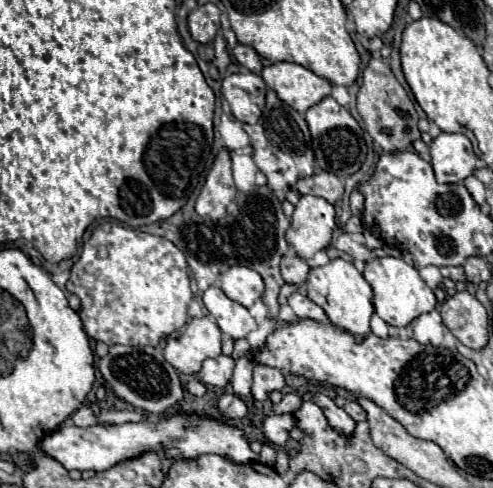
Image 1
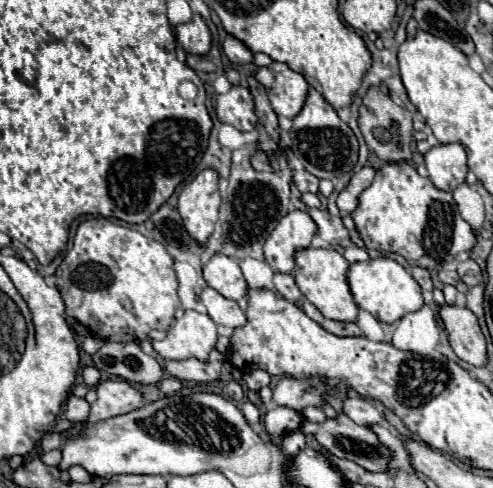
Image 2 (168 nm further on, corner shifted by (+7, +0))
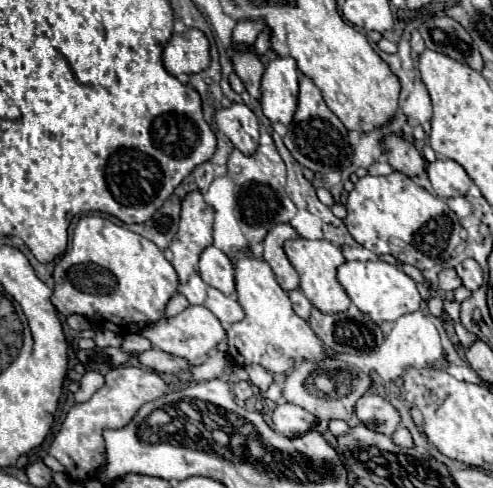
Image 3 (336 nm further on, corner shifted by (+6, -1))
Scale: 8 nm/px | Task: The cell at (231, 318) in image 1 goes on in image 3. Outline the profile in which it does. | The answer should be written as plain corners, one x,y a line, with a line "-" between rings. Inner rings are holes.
207,288
207,300
205,300
205,306
221,320
221,322
239,322
243,320
243,308
239,306
237,300
233,300
231,296
225,296
221,294
217,288

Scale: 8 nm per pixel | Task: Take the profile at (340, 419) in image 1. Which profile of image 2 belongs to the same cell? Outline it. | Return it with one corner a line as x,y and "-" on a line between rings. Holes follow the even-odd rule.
338,413
338,417
334,419
326,419
324,423
302,423
300,431
304,435
312,435
322,447
326,447
332,455
340,457
340,459
350,459
356,461
358,465
362,465
368,471
384,471
388,467
388,459
390,459
390,451
378,441
378,437
362,425
356,425
348,415

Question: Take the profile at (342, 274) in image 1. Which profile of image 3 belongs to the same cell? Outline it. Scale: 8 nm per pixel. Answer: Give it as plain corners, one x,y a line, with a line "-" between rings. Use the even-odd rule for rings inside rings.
295,238
295,240
287,240
285,242
285,254
289,258
289,262
293,264
293,268
297,270
299,274
299,280
301,280
301,290
303,294
311,300
311,304
315,308
319,308
321,312
329,312
329,314
335,314
335,312
343,312
349,308
351,300
347,296
347,292
343,290
343,286
339,284
335,272
337,268
345,262
343,254
341,254
341,248
331,244
329,240
307,240
307,238

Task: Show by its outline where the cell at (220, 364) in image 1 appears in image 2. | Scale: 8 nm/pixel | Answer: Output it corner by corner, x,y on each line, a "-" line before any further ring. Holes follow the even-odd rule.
216,349
210,353
206,361
186,359
186,361
166,361
164,369
180,381
194,381
194,383
212,383
220,377
222,371
222,353

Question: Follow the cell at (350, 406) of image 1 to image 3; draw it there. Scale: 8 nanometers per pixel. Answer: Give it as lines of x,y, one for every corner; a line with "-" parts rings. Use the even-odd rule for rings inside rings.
371,392
361,396
361,400
355,406
355,414
369,430
389,434
389,436
401,424
399,410
391,402
387,402
385,398
371,394

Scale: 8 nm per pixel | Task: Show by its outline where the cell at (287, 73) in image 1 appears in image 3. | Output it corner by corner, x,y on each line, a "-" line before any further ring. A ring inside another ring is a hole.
291,56
273,58
261,78
261,110
271,122
291,124
299,94
297,64

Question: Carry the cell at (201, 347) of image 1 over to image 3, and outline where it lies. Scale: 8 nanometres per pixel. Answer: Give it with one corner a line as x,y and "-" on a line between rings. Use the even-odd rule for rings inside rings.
189,306
177,316
169,316
169,318
161,316
157,322
143,328
141,336
145,336
153,346
157,346
173,356
181,356
189,362
197,362
197,360
205,358
211,352
211,348
215,348
221,340
225,340
227,332
211,310
207,310
205,306

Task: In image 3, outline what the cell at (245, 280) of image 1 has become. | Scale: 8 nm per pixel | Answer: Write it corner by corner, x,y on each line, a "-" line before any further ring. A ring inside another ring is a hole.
207,246
199,256
199,276
205,284
231,296
235,292
233,262
225,252
215,246

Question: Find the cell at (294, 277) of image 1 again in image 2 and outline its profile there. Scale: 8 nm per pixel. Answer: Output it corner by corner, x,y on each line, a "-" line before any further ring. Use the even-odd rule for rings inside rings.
276,271
276,273
274,273
274,285
276,285
278,293
284,295
288,301
298,301
298,299
302,297
302,293
300,293
300,289
296,287
296,281
292,279
290,273
284,275
284,273

